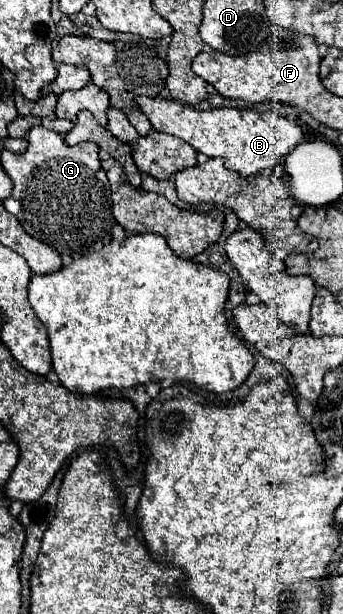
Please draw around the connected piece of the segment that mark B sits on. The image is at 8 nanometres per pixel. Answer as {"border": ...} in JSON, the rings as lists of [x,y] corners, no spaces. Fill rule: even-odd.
{"border":[[[139,96],[137,104],[155,130],[185,140],[197,152],[203,152],[209,158],[213,156],[223,158],[229,170],[235,170],[243,176],[251,176],[267,166],[275,166],[281,158],[289,154],[291,148],[303,142],[303,130],[281,114],[267,116],[267,114],[257,114],[255,110],[249,108],[195,110],[177,100],[165,100],[159,96],[155,98]]]}

